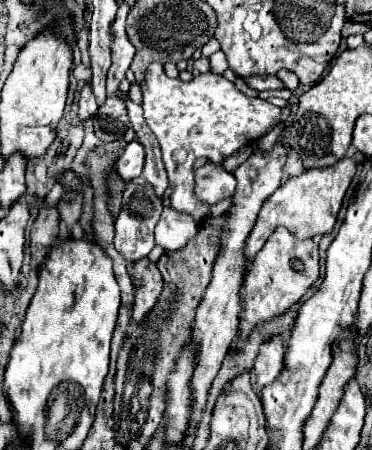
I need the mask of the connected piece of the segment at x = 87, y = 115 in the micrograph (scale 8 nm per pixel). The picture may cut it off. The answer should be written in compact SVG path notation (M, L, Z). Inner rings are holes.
M87 83L83 89L81 89L81 95L79 95L79 119L85 121L85 119L91 119L95 113L97 113L99 105L95 101L95 95L91 91L91 83Z

